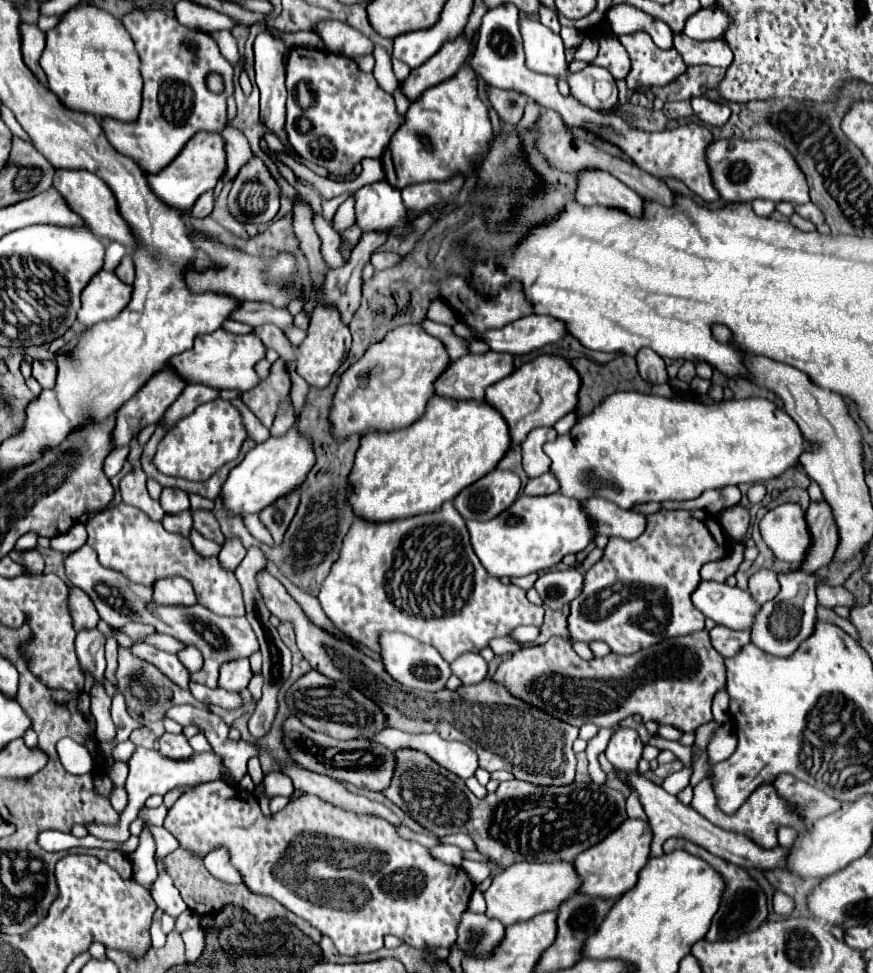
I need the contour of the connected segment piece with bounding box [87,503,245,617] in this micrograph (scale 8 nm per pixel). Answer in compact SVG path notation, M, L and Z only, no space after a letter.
M125 503L109 507L109 511L101 511L101 515L93 515L89 519L87 533L87 545L91 545L97 551L99 563L125 573L129 579L133 579L133 583L145 583L151 587L157 579L179 575L193 585L197 601L215 615L245 615L243 595L235 575L223 571L217 557L203 559L201 555L197 555L189 539L165 531L161 523L149 521L147 515L141 515L141 511L125 507Z

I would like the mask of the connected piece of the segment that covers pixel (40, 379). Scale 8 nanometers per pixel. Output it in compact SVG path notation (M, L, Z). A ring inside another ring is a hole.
M33 361L33 377L43 389L53 389L57 379L57 363L55 361Z

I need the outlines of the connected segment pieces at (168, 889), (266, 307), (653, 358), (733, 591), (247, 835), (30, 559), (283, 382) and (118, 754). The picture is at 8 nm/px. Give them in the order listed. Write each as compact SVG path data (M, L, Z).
M163 871L157 873L157 879L151 885L151 895L153 895L157 907L163 909L167 915L177 917L187 909L187 905L183 903L179 891L173 887L171 877L167 873L163 873Z
M245 301L241 303L241 307L231 315L231 319L235 321L241 321L241 323L247 323L251 327L259 327L259 325L265 325L265 323L273 323L277 325L283 335L289 339L289 343L293 347L297 347L303 339L305 339L305 331L297 329L293 325L293 315L287 311L287 309L281 309L281 307L275 307L271 303L259 303L259 301Z
M641 349L637 353L637 371L649 383L667 383L667 371L663 359L649 349Z
M701 581L691 595L691 601L705 617L733 629L751 627L753 615L759 609L749 591L741 591L739 587L729 587L727 583L717 581Z
M205 783L183 793L167 813L165 827L175 835L183 849L207 855L215 847L229 847L231 865L241 873L243 885L279 901L285 909L311 923L331 937L339 953L361 955L383 947L385 935L397 935L407 945L429 951L431 947L451 947L457 937L457 919L467 909L473 881L463 869L431 857L429 849L417 841L407 841L383 819L361 819L339 811L313 795L291 799L279 813L263 815L257 797L227 783Z
M11 551L9 557L25 567L25 575L41 575L43 573L43 559L41 555L33 551L25 551L25 555L17 555L17 551Z
M279 359L277 363L273 363L271 375L251 391L243 393L241 399L247 403L247 407L255 413L255 417L261 423L273 423L279 403L285 401L285 397L289 395L289 387L291 387L291 381L289 381L285 363L283 359Z
M125 741L125 743L117 743L115 747L113 747L113 751L111 751L111 755L113 755L113 759L115 761L129 761L129 757L133 755L133 751L135 751L135 745L131 743L131 741Z

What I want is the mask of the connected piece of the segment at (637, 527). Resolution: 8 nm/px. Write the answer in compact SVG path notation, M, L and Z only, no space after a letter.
M587 499L583 503L585 503L585 511L589 511L589 515L593 515L597 523L601 523L599 535L621 537L625 541L633 541L647 527L647 517L643 513L625 511L605 499Z

